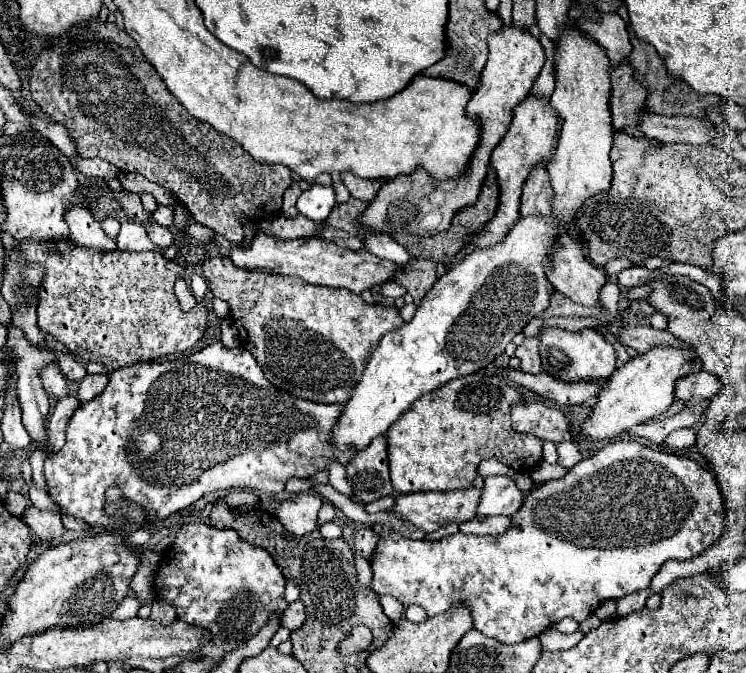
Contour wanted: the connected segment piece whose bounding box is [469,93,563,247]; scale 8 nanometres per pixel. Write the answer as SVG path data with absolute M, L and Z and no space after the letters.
M533 93L527 95L515 109L513 109L513 121L507 131L507 135L501 139L501 143L491 153L491 165L497 171L499 187L501 187L501 201L497 207L495 217L491 223L477 235L469 237L471 245L487 247L495 245L497 241L505 239L505 233L511 229L511 225L519 219L519 199L521 199L521 187L529 175L529 169L537 165L537 161L549 163L549 157L553 153L553 145L557 141L557 133L561 129L563 119L557 115L557 111L549 105L549 99L535 97Z

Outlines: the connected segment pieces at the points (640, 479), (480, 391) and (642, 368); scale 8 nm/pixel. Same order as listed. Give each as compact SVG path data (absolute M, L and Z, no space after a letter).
M613 441L609 445L605 445L603 449L599 449L595 455L591 455L589 459L583 459L581 463L577 463L575 467L571 467L567 471L567 475L559 481L547 481L543 485L539 485L537 489L533 489L525 501L523 507L511 517L513 525L507 533L503 533L501 537L477 537L477 535L449 535L443 537L439 541L413 541L413 539L405 539L403 535L391 531L387 535L383 535L379 539L379 545L375 547L369 563L371 563L371 571L373 571L373 579L371 579L371 589L377 595L391 595L397 601L401 601L405 607L409 605L419 605L427 611L429 617L433 615L441 615L445 611L449 611L453 605L463 605L471 611L473 617L473 629L477 629L479 633L493 637L505 645L515 645L521 643L525 639L537 637L543 631L547 631L551 625L555 625L559 619L563 617L573 617L579 623L593 613L603 601L607 599L621 599L625 595L637 593L641 589L647 589L653 575L661 569L661 565L669 559L691 559L697 557L699 553L703 553L713 541L717 541L717 537L723 533L723 521L725 521L725 501L721 497L721 489L715 481L715 477L705 471L703 467L699 467L693 459L689 457L679 457L679 455L671 455L671 453L661 453L649 447L643 447L639 443L631 443L631 441Z
M473 373L469 377L449 381L449 385L421 397L421 401L417 401L417 405L401 417L401 421L393 423L393 429L387 431L387 443L391 483L397 493L469 489L483 459L497 459L509 467L515 467L515 471L529 471L541 461L543 441L533 435L519 435L511 429L511 407L515 403L523 403L523 395L515 387L509 387L505 381L495 377L497 375Z
M653 347L619 367L613 377L599 391L599 401L593 407L591 417L583 423L583 435L591 439L613 439L625 429L645 423L663 411L675 399L675 383L681 377L697 373L703 369L701 359L695 349L677 349L677 347Z

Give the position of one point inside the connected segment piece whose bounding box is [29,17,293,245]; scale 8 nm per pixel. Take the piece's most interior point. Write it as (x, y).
(90, 79)

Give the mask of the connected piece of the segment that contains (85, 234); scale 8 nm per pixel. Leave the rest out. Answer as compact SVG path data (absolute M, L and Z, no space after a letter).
M75 207L69 209L69 213L65 213L65 219L69 223L69 241L73 241L79 247L85 249L93 249L99 253L105 253L117 249L115 240L109 238L102 230L99 222L97 222L89 207Z

